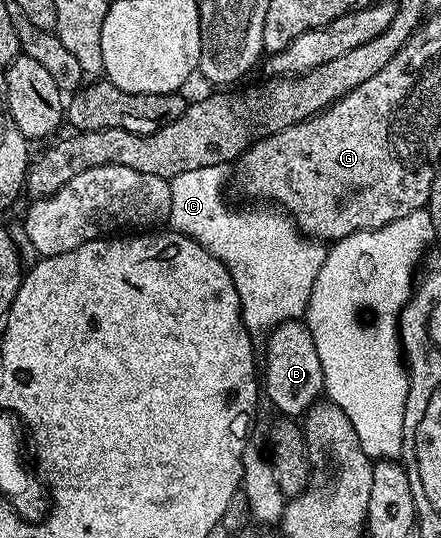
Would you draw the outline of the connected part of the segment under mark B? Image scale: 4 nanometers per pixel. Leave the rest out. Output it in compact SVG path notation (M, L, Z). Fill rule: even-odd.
M288 320L269 333L263 360L263 396L278 408L285 418L301 418L310 406L318 403L325 390L323 366L319 366L319 353L315 350L315 338L301 320Z

